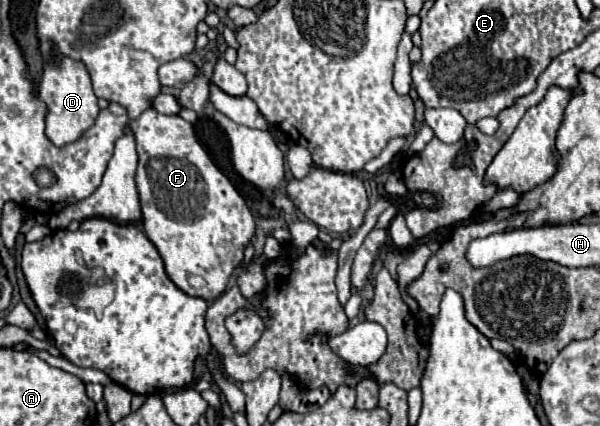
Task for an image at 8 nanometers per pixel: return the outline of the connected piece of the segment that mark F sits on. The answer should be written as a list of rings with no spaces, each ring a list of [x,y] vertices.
[[[147,108],[137,120],[131,122],[131,128],[135,132],[137,140],[137,154],[139,154],[139,168],[137,168],[137,192],[143,212],[143,232],[155,240],[155,238],[179,238],[181,248],[191,252],[191,258],[197,262],[195,276],[197,278],[177,278],[177,288],[183,290],[189,296],[203,298],[203,300],[215,300],[219,294],[225,292],[227,282],[235,268],[243,260],[243,250],[247,242],[255,234],[255,220],[249,210],[246,200],[237,192],[237,188],[229,182],[229,178],[211,162],[209,154],[203,150],[203,146],[197,142],[193,126],[185,122],[179,116],[165,116],[159,114],[153,108]]]

